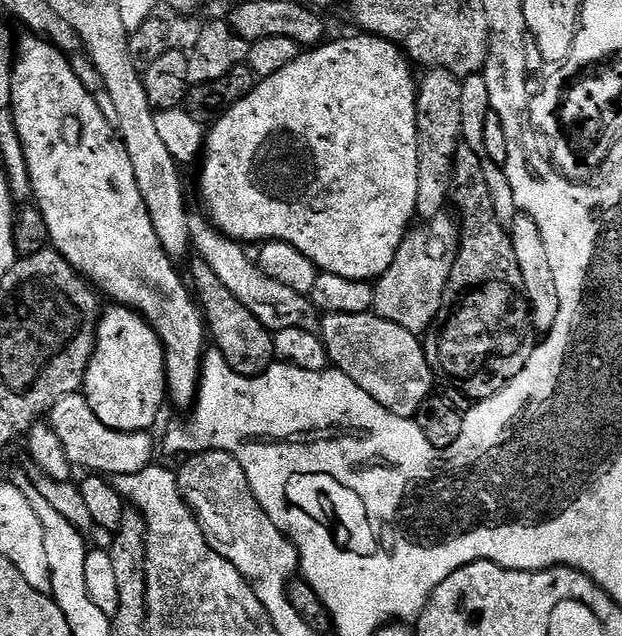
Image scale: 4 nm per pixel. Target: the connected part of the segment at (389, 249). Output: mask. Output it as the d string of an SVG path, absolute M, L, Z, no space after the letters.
M365 32L359 33L357 36L359 38L338 38L335 42L327 41L325 44L319 44L307 49L305 52L299 53L298 58L292 60L292 64L288 64L288 68L283 68L282 71L276 72L276 76L268 76L261 79L255 85L254 90L248 92L248 96L244 96L244 100L237 102L224 117L219 118L217 122L213 123L204 138L204 153L200 158L202 175L198 178L198 186L202 189L202 202L206 205L207 210L205 210L205 213L208 215L210 221L214 223L214 229L220 234L225 234L227 238L232 238L235 242L241 242L243 244L249 244L249 242L255 242L255 244L261 244L263 242L292 244L292 248L304 252L304 256L308 256L308 260L312 260L312 264L318 267L319 271L323 274L335 274L336 276L345 276L347 280L360 280L361 282L373 283L384 272L388 272L388 268L392 268L392 260L396 260L396 252L400 248L402 241L406 239L406 235L411 229L412 223L415 221L418 213L418 209L416 208L416 188L420 180L420 152L418 151L416 108L418 107L419 87L416 85L416 78L414 82L413 72L410 71L412 69L410 59L393 42L389 42L383 38L376 38L374 35Z

